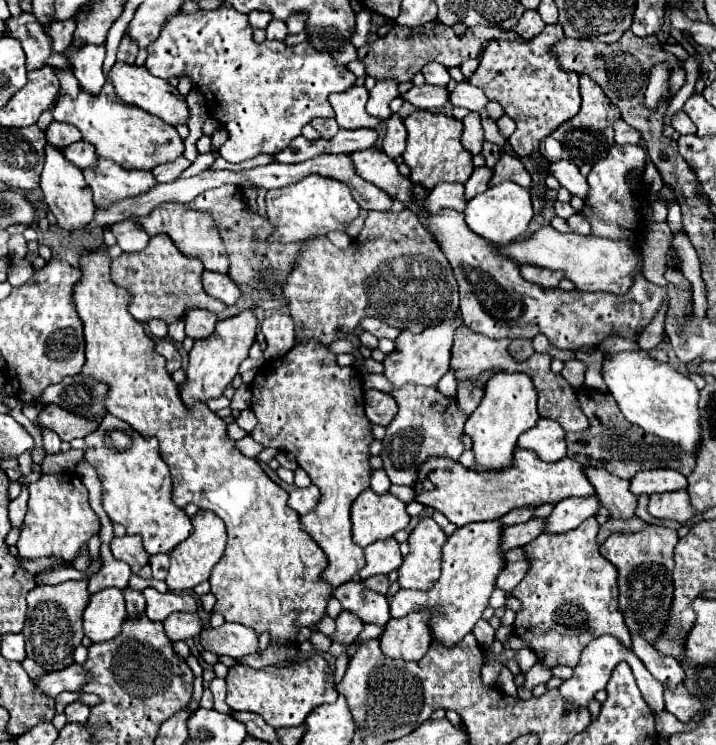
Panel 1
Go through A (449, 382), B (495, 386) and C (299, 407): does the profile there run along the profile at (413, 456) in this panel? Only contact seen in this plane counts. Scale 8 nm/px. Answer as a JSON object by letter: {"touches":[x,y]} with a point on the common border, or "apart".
{"A":{"touches":[444,392]},"B":{"touches":[464,425]},"C":{"touches":[363,382]}}

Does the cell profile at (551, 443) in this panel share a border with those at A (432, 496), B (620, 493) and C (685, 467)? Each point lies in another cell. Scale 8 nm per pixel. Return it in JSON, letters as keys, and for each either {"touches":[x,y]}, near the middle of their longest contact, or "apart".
{"A":{"touches":[540,457]},"B":"apart","C":{"touches":[565,444]}}

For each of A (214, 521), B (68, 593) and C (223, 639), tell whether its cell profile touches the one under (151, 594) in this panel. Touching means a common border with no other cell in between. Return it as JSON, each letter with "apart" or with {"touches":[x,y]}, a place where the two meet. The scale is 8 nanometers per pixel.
{"A":{"touches":[180,592]},"B":"apart","C":"apart"}

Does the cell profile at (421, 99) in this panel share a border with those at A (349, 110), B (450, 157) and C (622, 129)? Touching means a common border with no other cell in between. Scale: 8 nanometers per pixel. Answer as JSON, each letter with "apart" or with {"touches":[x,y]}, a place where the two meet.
{"A":"apart","B":{"touches":[428,110]},"C":"apart"}

